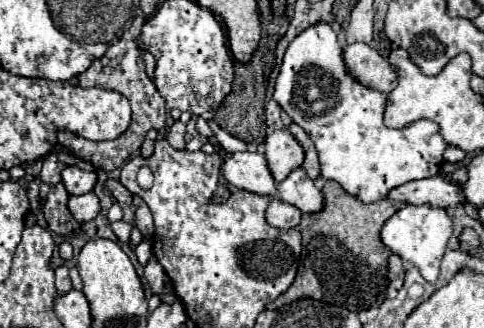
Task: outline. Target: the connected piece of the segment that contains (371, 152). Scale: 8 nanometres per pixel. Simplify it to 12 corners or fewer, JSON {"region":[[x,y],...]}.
{"region":[[327,23],[285,51],[273,99],[321,175],[375,203],[439,173],[435,123],[383,123]]}

